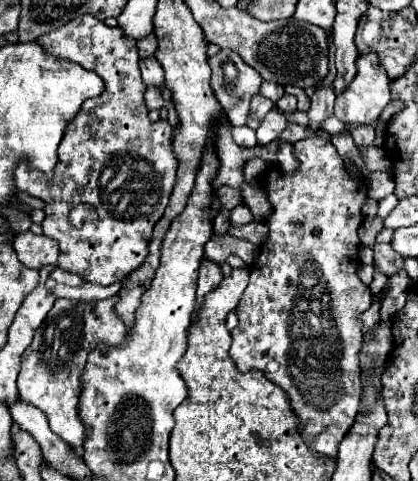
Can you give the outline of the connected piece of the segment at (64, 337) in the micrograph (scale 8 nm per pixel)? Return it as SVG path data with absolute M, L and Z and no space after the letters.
M118 295L102 301L58 299L44 319L44 325L38 327L32 345L22 355L22 371L18 375L20 399L42 409L50 421L50 429L60 435L78 457L84 455L82 445L88 437L86 427L78 417L78 401L82 393L80 375L84 371L86 357L94 347L104 341L118 345L124 339L126 325L114 311L116 301Z

